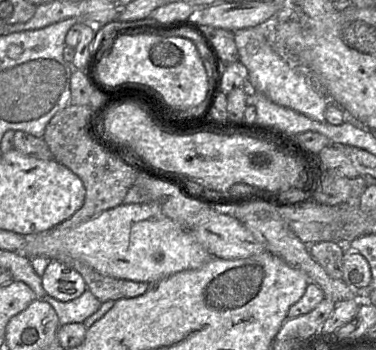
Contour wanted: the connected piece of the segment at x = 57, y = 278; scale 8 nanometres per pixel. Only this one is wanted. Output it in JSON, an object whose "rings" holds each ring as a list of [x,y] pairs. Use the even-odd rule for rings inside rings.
{"rings":[[[57,259],[50,260],[41,280],[47,294],[62,302],[78,298],[87,289],[82,275]]]}

